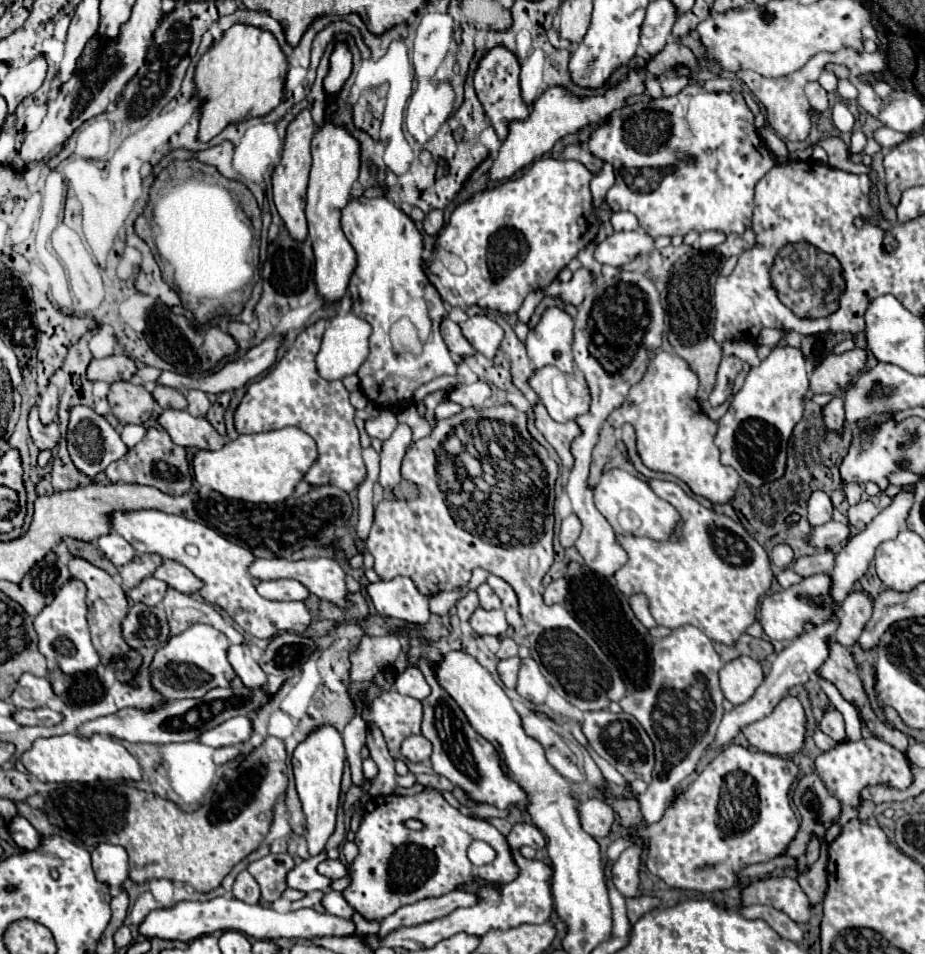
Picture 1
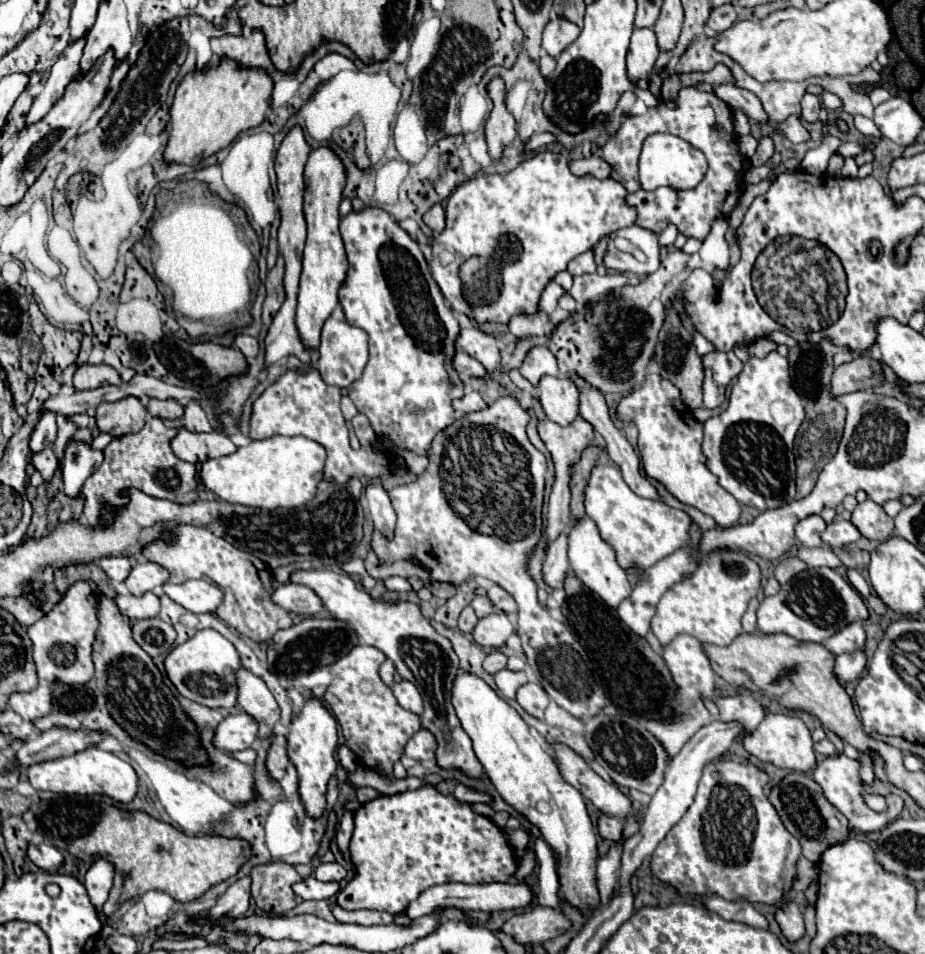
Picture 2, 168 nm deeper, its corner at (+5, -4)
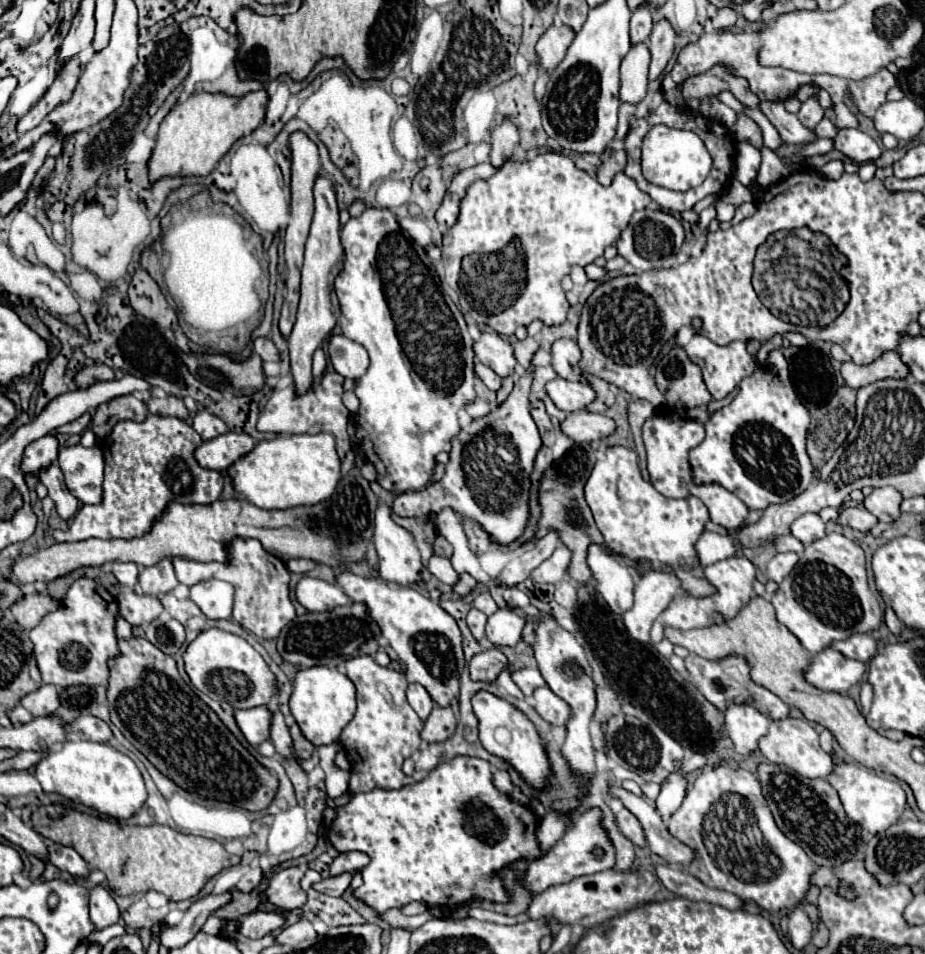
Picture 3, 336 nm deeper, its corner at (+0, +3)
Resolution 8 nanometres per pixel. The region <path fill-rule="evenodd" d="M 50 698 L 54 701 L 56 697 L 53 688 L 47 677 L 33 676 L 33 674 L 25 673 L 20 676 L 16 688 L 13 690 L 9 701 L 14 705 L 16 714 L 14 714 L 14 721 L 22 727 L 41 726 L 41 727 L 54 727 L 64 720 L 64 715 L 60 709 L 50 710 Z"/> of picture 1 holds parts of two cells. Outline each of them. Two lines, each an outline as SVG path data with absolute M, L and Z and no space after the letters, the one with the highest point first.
M25 673L20 676L16 688L13 690L9 701L15 709L35 709L49 706L50 698L56 697L47 677L33 676Z
M51 706L35 709L17 709L14 721L22 727L41 726L54 727L64 720L60 709L50 710Z

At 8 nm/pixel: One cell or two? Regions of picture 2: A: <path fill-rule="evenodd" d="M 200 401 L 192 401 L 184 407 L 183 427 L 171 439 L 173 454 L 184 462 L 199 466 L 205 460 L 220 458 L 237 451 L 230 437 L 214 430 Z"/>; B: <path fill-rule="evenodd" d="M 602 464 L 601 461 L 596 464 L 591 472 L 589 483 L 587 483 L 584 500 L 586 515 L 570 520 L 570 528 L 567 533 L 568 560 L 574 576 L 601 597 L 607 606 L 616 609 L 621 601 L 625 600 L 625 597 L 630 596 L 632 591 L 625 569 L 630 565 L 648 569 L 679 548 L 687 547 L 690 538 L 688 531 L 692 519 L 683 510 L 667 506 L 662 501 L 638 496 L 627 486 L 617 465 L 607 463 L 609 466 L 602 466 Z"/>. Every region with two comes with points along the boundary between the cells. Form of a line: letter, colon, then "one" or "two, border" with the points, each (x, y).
A: two, border (183, 427), (191, 431), (211, 431), (213, 428)
B: two, border (585, 515), (594, 521), (600, 535), (616, 553), (616, 561), (624, 569)

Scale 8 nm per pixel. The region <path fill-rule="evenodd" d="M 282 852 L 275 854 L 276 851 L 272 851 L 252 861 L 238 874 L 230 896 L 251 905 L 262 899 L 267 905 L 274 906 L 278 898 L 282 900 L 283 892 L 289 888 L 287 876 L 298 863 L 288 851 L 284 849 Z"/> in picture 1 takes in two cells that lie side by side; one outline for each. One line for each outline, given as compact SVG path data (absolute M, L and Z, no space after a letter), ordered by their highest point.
M272 851L267 856L252 861L247 870L260 887L261 899L267 905L274 906L278 898L282 900L283 892L289 888L287 876L294 869L298 860L293 858L288 851L283 854L275 854Z
M245 869L238 874L230 896L246 904L258 904L261 899L260 887L254 877Z

